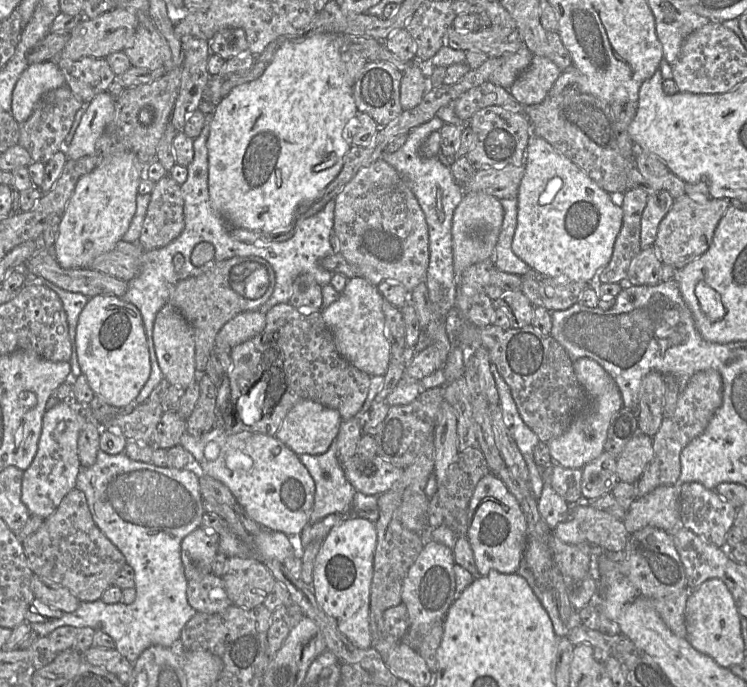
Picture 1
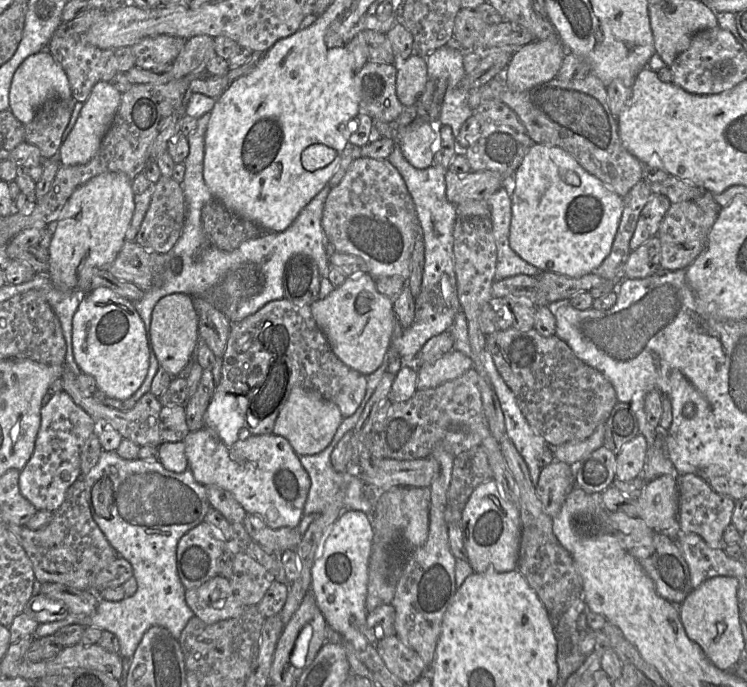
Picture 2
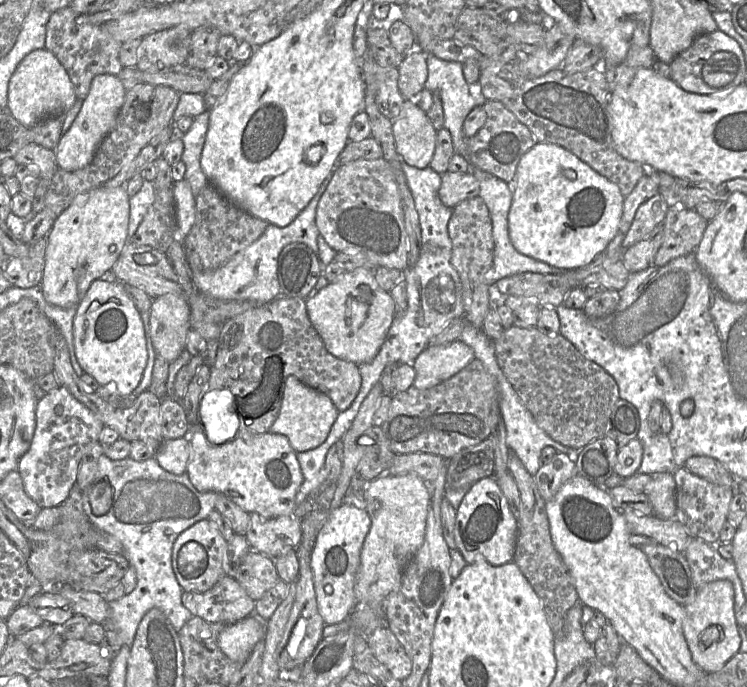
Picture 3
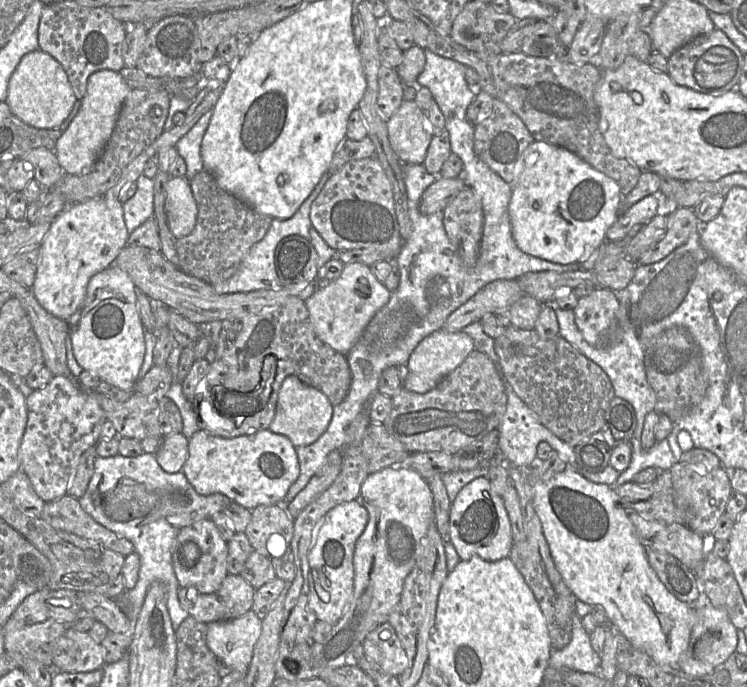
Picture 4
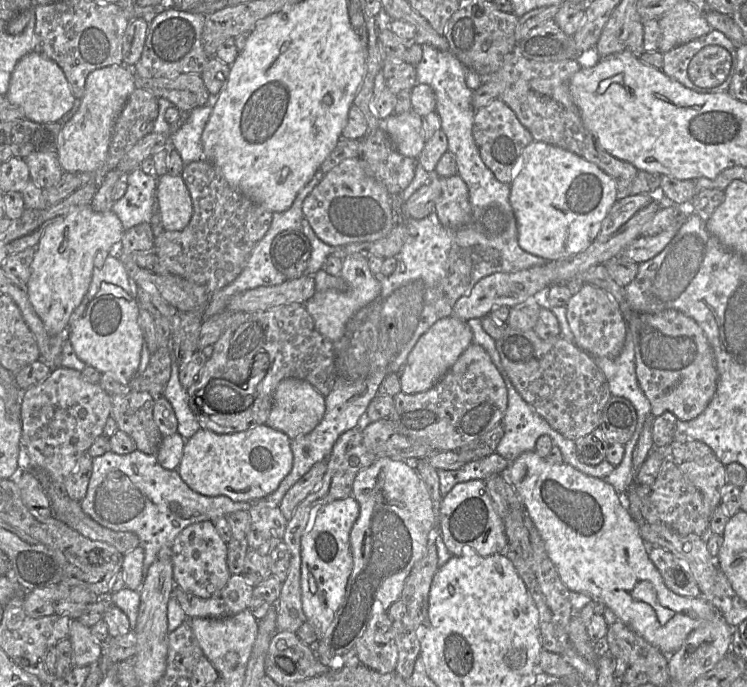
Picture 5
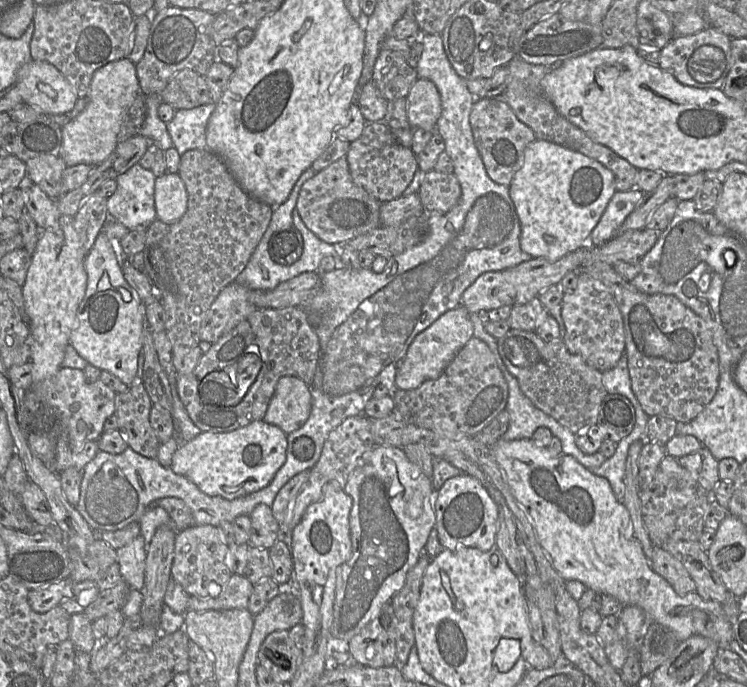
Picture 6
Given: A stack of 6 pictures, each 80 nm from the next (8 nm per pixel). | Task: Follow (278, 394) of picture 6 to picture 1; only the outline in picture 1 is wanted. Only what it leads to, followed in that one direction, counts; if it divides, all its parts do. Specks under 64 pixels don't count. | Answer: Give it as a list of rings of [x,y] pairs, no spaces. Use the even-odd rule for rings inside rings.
[[[301,400],[287,413],[273,436],[296,455],[320,455],[337,437],[341,421],[337,410]]]

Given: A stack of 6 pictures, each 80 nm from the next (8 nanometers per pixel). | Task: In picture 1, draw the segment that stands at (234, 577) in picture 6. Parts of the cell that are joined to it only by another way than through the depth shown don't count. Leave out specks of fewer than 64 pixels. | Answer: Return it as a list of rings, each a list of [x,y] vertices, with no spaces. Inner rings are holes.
[[[212,573],[188,581],[186,593],[189,604],[199,613],[219,613],[232,605],[224,581]]]

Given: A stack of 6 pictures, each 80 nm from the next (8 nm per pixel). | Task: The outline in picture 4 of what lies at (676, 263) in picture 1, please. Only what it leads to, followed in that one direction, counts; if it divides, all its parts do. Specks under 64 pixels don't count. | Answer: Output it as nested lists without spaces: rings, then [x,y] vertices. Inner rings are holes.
[[[676,208],[668,214],[665,236],[640,256],[637,265],[653,264],[664,259],[676,248],[686,243],[692,234],[701,234],[702,225],[693,209]]]

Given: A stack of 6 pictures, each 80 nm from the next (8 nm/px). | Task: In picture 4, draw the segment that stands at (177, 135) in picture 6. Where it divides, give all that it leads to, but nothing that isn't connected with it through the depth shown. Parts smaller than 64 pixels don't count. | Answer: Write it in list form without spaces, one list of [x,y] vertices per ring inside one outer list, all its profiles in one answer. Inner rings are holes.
[[[212,109],[204,113],[175,145],[178,155],[185,161],[185,177],[188,180],[192,179],[197,173],[204,169],[203,161],[201,159],[201,144],[211,116]]]

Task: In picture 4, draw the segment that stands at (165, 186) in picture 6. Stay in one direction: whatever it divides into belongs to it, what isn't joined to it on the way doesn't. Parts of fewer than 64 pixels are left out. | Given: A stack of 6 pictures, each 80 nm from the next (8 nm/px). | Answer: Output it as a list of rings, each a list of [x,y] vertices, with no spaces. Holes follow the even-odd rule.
[[[186,177],[169,178],[166,185],[165,212],[168,228],[176,239],[193,231],[197,206]]]

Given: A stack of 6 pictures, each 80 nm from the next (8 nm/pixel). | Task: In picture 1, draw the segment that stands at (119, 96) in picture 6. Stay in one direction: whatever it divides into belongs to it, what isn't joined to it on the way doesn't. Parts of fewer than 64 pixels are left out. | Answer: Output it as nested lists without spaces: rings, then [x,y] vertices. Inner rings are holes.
[[[107,91],[91,100],[67,148],[68,160],[77,160],[94,153],[98,139],[113,118],[115,103]]]

